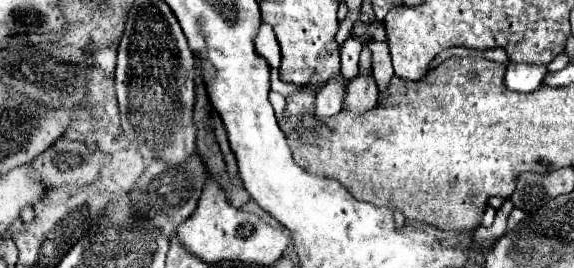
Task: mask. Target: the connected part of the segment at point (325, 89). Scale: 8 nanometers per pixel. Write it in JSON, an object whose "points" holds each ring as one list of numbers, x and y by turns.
{"points":[[339,74,319,88,317,116,333,116,341,111,348,83,349,81]]}

